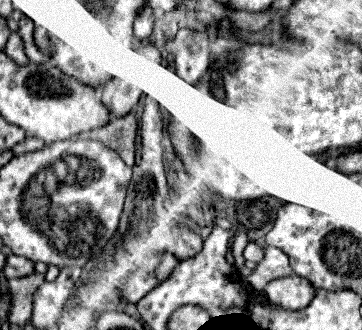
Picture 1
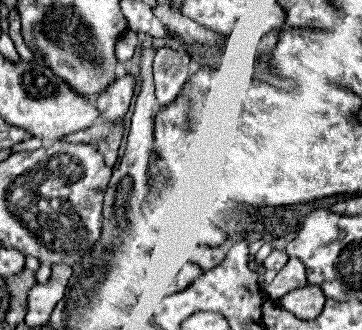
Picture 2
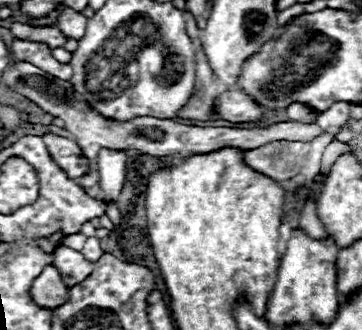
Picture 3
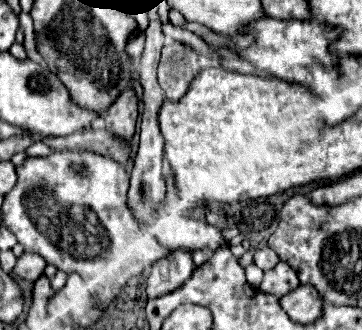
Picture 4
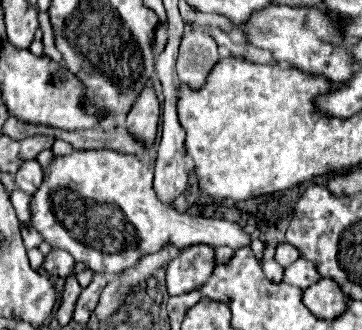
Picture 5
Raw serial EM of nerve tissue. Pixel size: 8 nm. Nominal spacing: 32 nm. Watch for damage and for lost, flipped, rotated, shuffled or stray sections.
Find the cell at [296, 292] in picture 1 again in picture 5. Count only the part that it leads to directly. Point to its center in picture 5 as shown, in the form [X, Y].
[325, 298]

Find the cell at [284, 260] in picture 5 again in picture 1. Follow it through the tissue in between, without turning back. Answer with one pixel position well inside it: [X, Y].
[254, 253]

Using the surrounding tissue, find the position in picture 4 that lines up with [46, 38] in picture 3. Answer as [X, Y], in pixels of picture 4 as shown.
[41, 294]

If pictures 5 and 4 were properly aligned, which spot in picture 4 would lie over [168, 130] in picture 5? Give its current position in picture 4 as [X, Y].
[146, 137]

